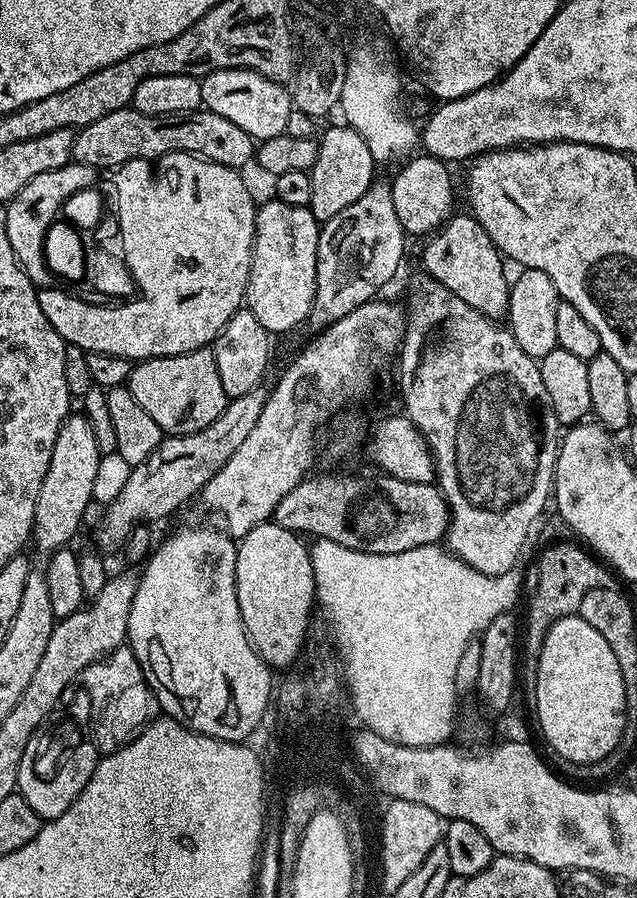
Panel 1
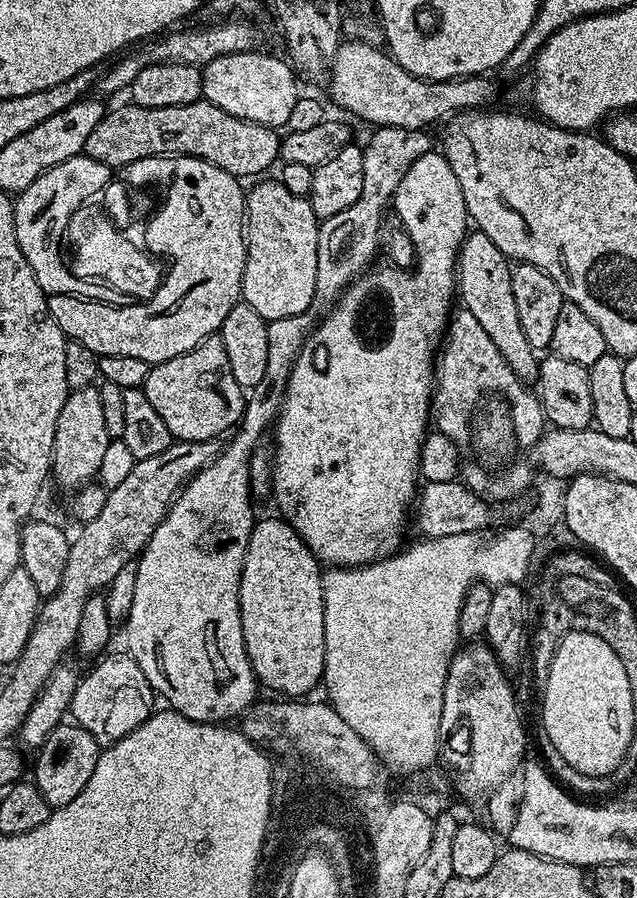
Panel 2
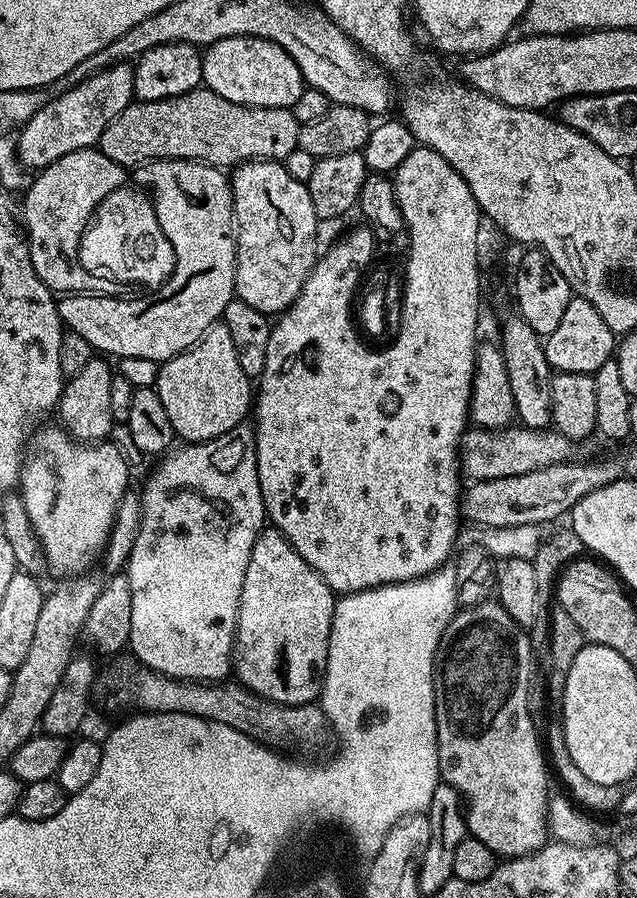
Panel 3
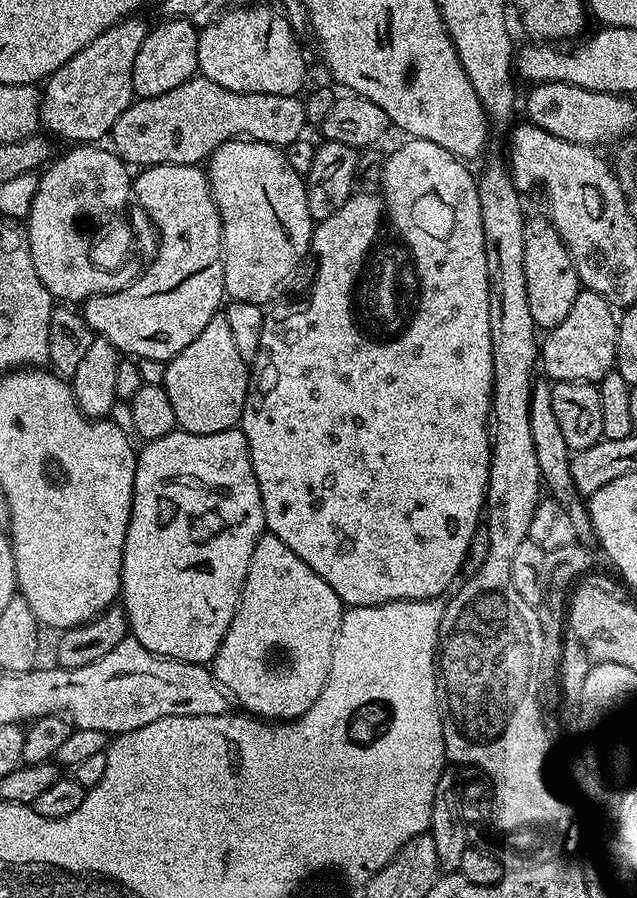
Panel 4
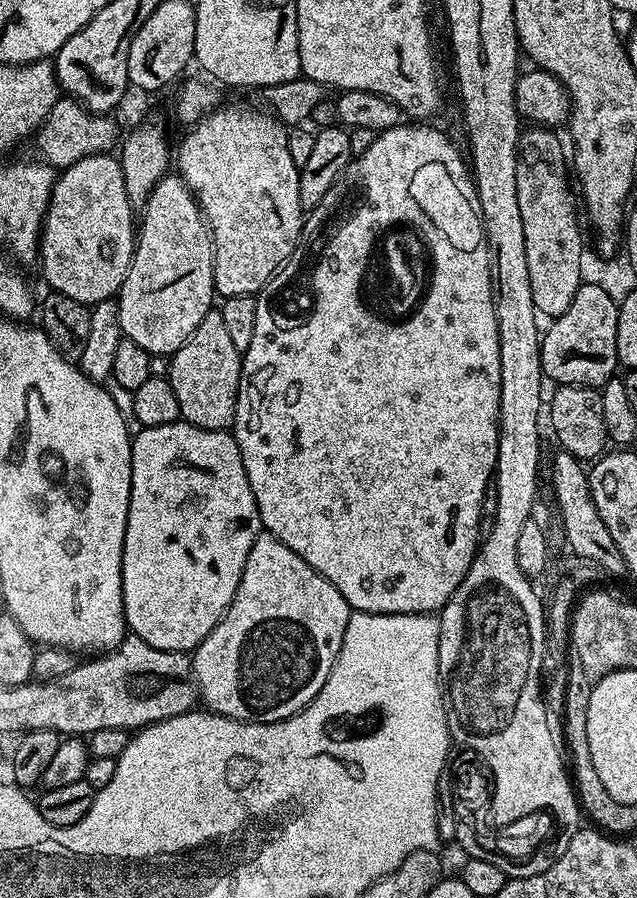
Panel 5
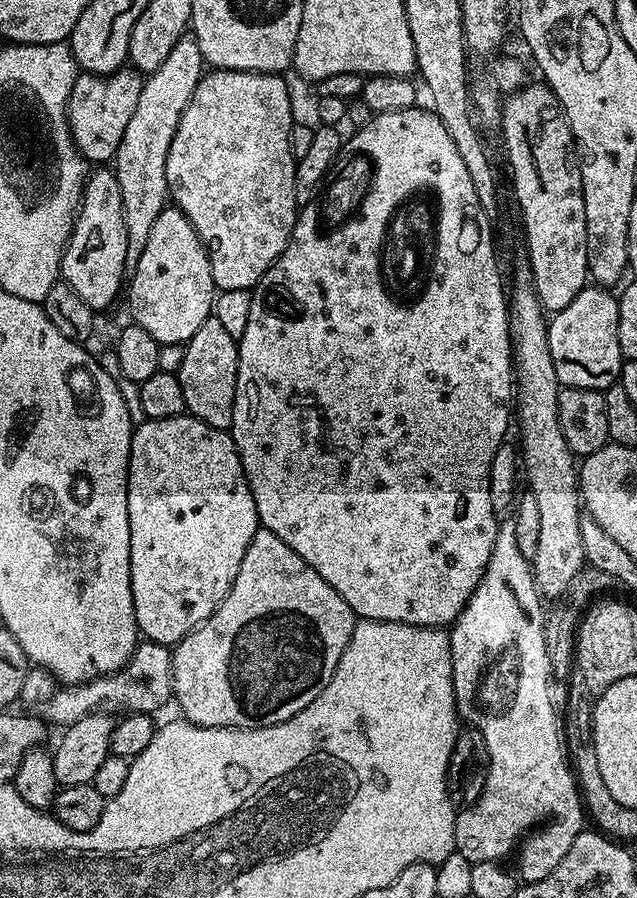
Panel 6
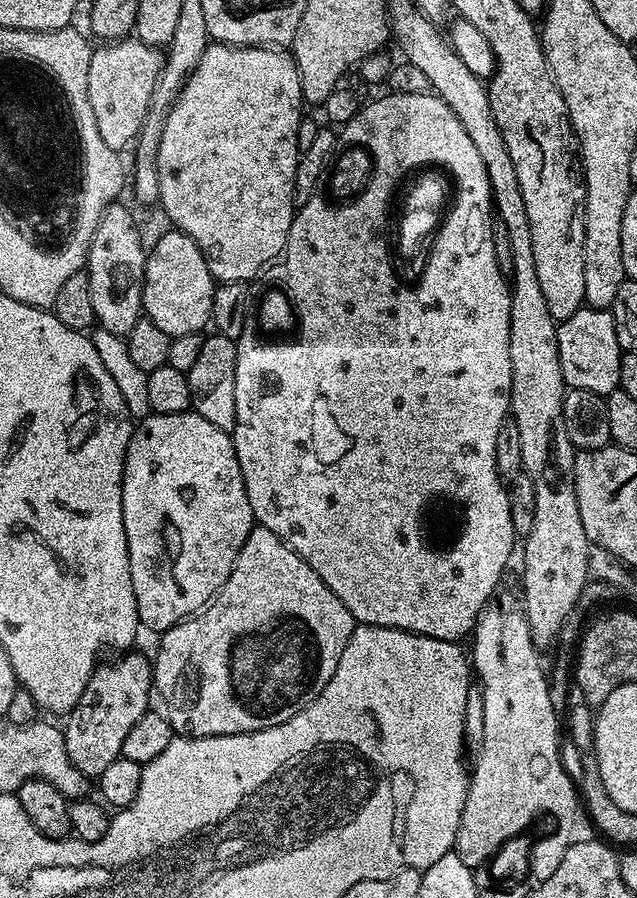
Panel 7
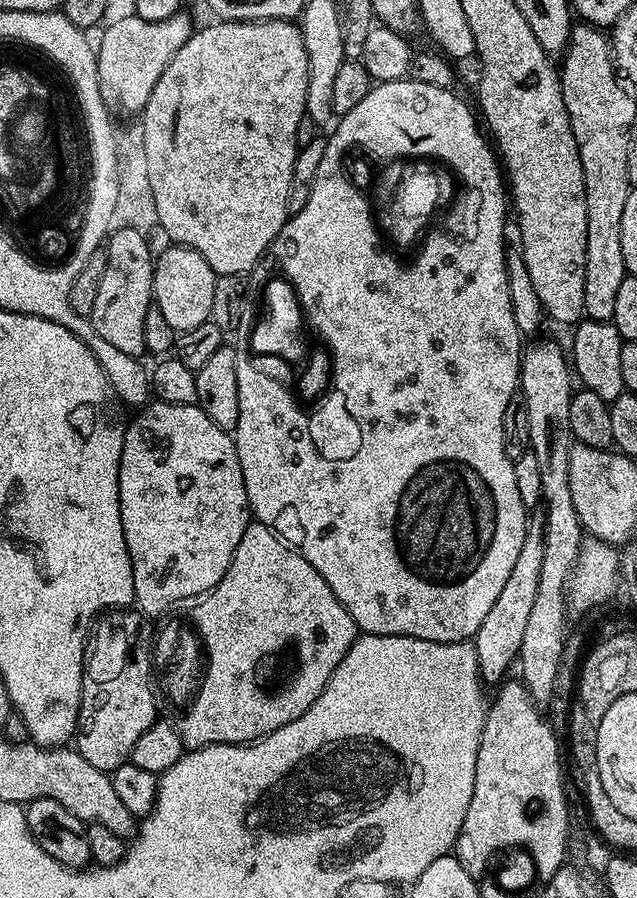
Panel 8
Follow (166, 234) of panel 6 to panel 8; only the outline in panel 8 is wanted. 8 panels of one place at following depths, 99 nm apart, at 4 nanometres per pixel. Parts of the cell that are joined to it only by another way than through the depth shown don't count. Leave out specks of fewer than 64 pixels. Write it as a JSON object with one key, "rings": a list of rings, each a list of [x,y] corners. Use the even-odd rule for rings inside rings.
{"rings":[[[170,246],[159,253],[152,274],[152,299],[177,334],[202,326],[211,317],[216,271],[193,248]]]}

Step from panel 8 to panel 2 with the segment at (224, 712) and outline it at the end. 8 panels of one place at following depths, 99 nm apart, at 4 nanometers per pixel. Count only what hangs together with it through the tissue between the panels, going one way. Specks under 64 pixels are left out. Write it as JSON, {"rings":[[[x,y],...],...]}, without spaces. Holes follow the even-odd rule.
{"rings":[[[257,519],[246,546],[240,575],[242,638],[257,681],[272,691],[269,693],[284,698],[304,698],[324,678],[324,577],[320,561],[304,544],[303,538],[287,520],[275,519]]]}

